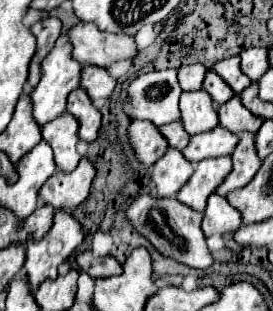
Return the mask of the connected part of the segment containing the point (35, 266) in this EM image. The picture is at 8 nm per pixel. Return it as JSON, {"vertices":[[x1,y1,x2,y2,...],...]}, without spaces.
{"vertices":[[59,210,55,214,55,222,51,232,41,238,39,242,25,242,27,248,27,260,25,260,25,272,29,278,29,286,35,292,37,286,57,276,57,268,61,262,65,262,73,250,83,242,83,226,73,214]]}

